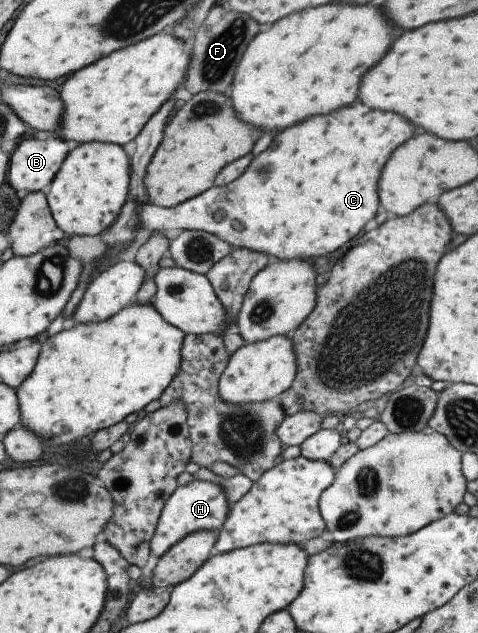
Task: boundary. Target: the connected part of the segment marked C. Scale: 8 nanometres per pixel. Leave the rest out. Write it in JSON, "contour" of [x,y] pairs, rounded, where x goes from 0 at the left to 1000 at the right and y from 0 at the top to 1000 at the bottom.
{"contour":[[[749,161],[724,167],[720,174],[703,174],[703,180],[649,186],[644,193],[577,215],[569,231],[538,245],[519,269],[485,291],[448,294],[366,327],[335,327],[318,321],[293,325],[289,363],[316,367],[316,373],[360,363],[431,363],[481,382],[487,392],[552,398],[584,411],[649,411],[686,404],[732,382],[762,360],[762,354],[782,344],[791,329],[791,275],[820,237],[862,215],[862,205],[866,199],[833,180],[782,177]]]}

